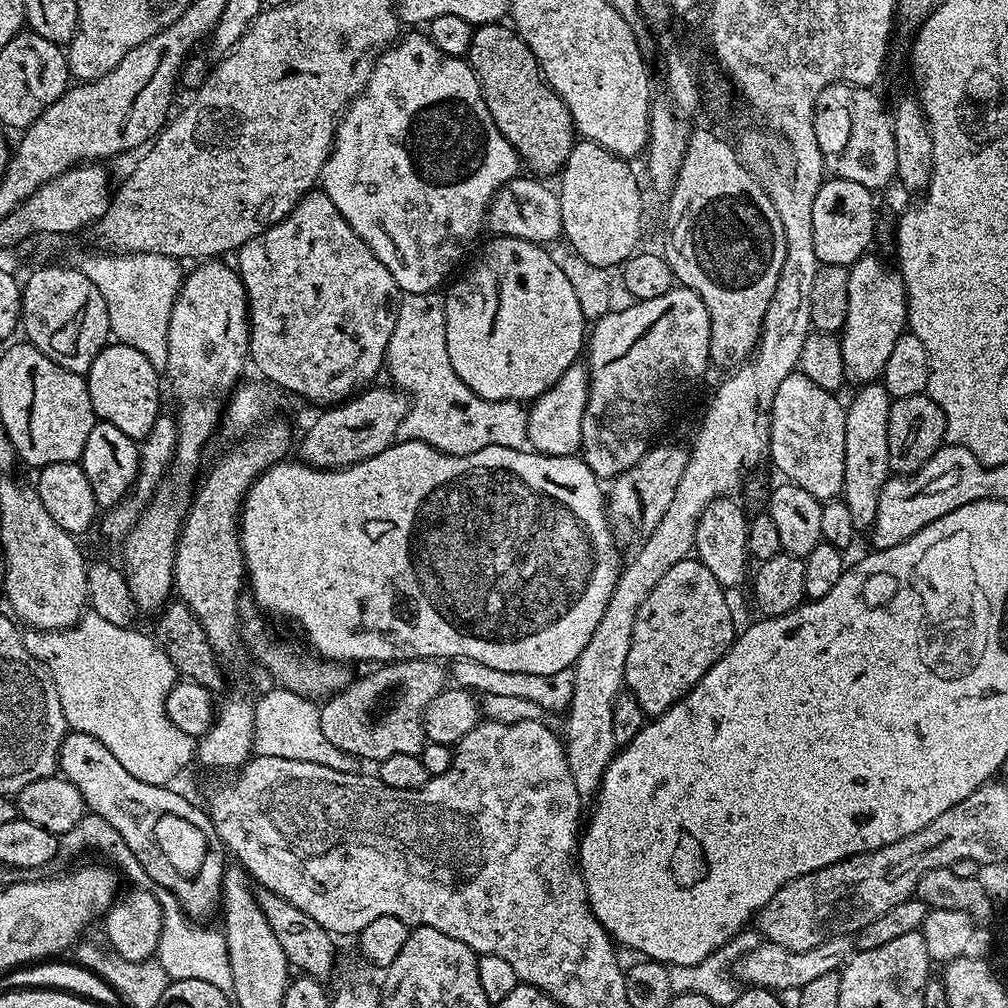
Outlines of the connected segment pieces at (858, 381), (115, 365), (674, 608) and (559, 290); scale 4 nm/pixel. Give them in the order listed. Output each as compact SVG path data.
M865 254L856 259L848 268L848 305L846 306L846 322L839 333L844 378L849 385L859 386L879 381L884 375L886 358L894 350L894 342L898 342L901 332L905 331L908 322L908 295L904 293L904 280L899 271L888 264L883 264L873 254Z
M119 342L109 343L107 348L100 351L98 358L94 358L94 362L86 374L86 379L90 402L97 421L110 426L118 426L118 430L122 430L122 434L126 434L137 442L144 441L150 434L150 430L154 430L154 422L162 414L162 408L160 408L162 376L158 369L151 364L150 358L146 354L142 354L142 351L134 349L133 346Z
M689 558L682 562L674 562L662 578L658 578L658 586L650 590L646 602L638 610L634 618L634 634L630 638L630 654L626 654L626 670L624 671L624 688L642 706L645 717L661 716L670 706L674 706L682 697L687 696L693 686L721 660L738 635L738 627L732 621L732 608L728 605L725 588L702 566L702 562Z
M493 235L491 239L492 241L480 252L480 261L473 268L466 269L464 273L461 271L447 285L448 292L443 293L444 313L446 314L446 354L450 354L450 366L454 366L454 374L458 374L458 378L462 378L462 382L466 382L466 386L470 386L474 394L487 400L531 402L539 398L546 390L550 390L550 386L554 386L554 382L558 382L558 378L566 374L568 367L581 359L586 348L586 321L582 314L582 306L578 306L574 286L570 286L570 278L566 278L564 269L559 263L555 264L552 261L547 247L509 236Z

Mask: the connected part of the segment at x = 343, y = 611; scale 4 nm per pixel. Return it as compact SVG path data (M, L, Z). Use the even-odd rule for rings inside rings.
M400 440L391 444L382 454L374 454L366 462L358 462L349 468L339 470L329 470L326 468L314 468L310 464L295 462L288 464L281 462L272 468L267 468L258 479L250 486L250 490L244 499L244 508L240 511L240 545L244 548L244 566L246 569L246 580L251 586L252 596L257 604L265 608L268 612L273 612L276 616L289 616L296 620L298 627L304 631L304 636L308 639L308 644L317 657L328 662L349 662L348 660L377 660L377 665L383 666L389 661L397 660L419 660L421 658L439 658L448 662L453 658L461 660L473 660L480 662L491 669L521 672L522 674L552 675L558 671L572 668L576 663L578 654L590 642L590 634L602 622L602 614L606 614L606 606L610 602L610 594L614 594L614 586L620 577L622 559L620 552L616 549L617 537L613 533L613 525L610 523L609 511L606 507L606 496L600 493L601 481L588 469L579 455L574 456L543 456L540 452L525 450L524 448L507 448L506 446L486 446L486 450L478 450L469 456L447 456L445 452L436 452L430 446L426 446L417 440Z

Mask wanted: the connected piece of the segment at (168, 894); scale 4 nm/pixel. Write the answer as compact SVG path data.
M154 886L152 893L162 907L162 934L159 935L156 960L169 979L189 980L196 978L217 986L230 998L234 994L234 976L230 967L229 948L223 931L212 928L198 928L192 923L177 900L177 896L165 887Z

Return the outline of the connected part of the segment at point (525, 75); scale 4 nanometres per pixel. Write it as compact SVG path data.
M507 23L481 24L473 31L466 59L480 80L494 126L498 126L506 142L514 146L521 165L533 177L555 177L563 169L578 133L566 102L562 102L560 95L548 85L523 38Z

